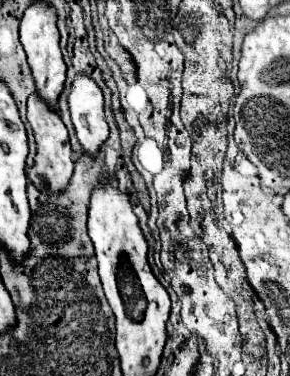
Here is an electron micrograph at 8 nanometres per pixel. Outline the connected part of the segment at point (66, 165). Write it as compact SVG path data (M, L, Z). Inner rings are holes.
M33 93L27 103L27 121L33 127L35 143L37 143L37 155L33 167L27 171L29 181L41 191L41 193L63 193L69 185L69 179L73 175L73 161L71 161L71 145L67 129L61 121L61 117L55 111L49 111L47 105Z

